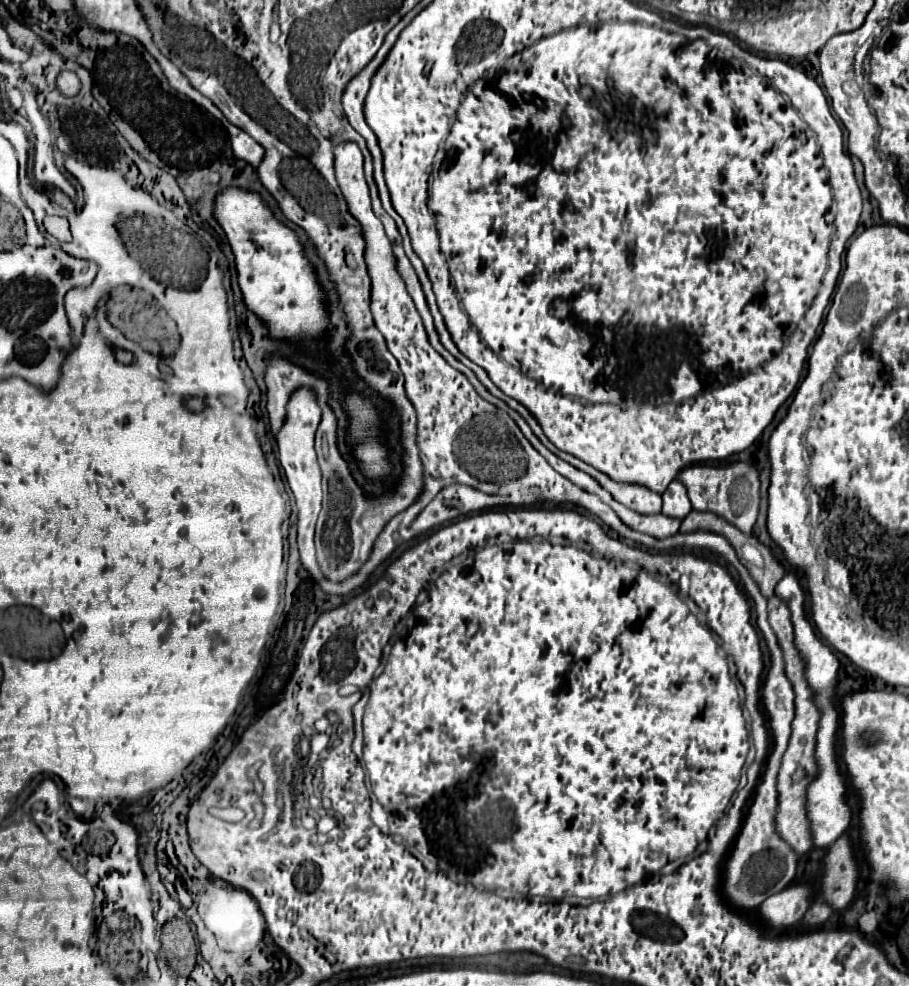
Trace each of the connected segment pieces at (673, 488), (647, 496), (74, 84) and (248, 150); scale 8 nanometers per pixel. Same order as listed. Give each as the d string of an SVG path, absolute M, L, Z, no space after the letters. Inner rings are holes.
M674 479L674 483L670 483L670 487L662 493L662 499L664 499L664 505L662 505L664 515L684 519L686 513L692 509L690 499L686 495L686 487L682 485L680 479Z
M540 433L540 435L542 435L540 441L542 441L546 447L550 447L550 451L552 451L554 455L558 455L558 457L564 459L564 461L568 461L568 463L574 465L576 469L580 469L580 471L584 471L584 473L590 473L590 475L592 475L608 493L612 493L612 497L614 497L616 501L620 501L622 505L626 505L626 507L630 507L630 509L634 509L634 511L642 511L642 513L660 513L660 495L658 495L658 493L650 491L650 489L644 487L644 485L618 483L618 481L610 479L608 475L604 475L602 471L590 467L588 463L576 459L574 455L562 453L560 449L556 449L556 447L552 445L552 441L550 441L544 433Z
M64 69L56 77L56 89L64 97L76 97L80 93L80 89L82 89L82 83L80 83L80 79L78 79L78 75L74 71Z
M230 125L226 131L230 131L230 143L234 147L234 157L250 163L252 167L258 167L260 161L262 161L264 149L254 139L250 139L250 135L246 135L238 127L232 127Z

